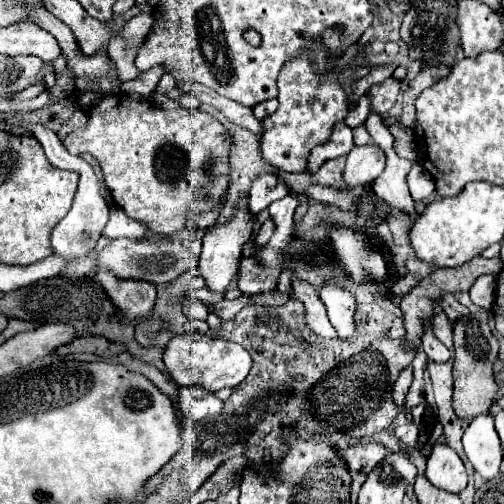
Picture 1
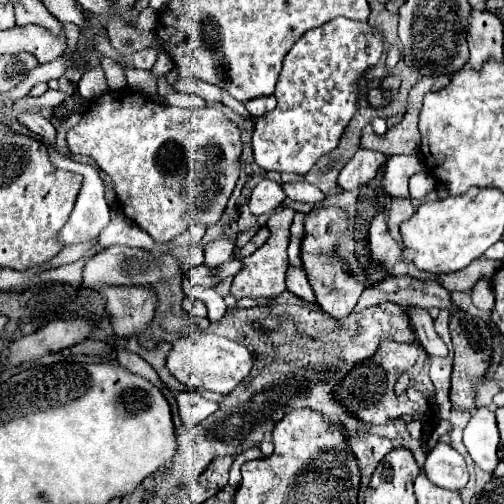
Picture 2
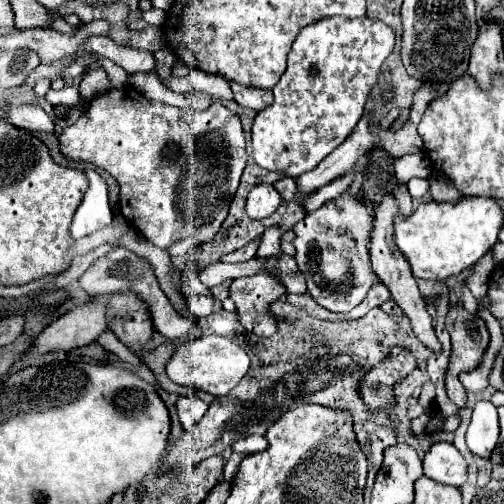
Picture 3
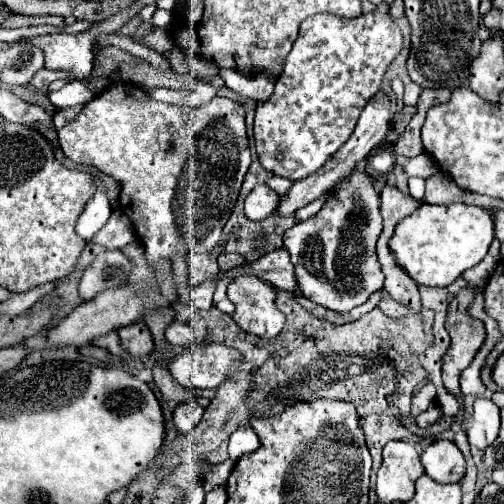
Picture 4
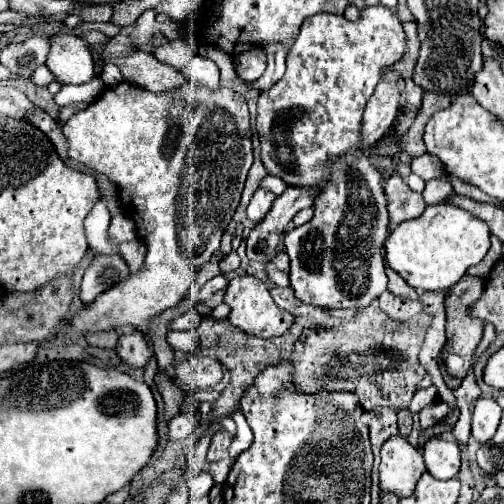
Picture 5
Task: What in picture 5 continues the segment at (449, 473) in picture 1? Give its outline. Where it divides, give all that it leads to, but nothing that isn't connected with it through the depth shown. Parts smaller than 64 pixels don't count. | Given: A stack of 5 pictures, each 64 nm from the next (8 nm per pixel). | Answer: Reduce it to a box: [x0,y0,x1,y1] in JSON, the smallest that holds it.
[424,438,460,480]

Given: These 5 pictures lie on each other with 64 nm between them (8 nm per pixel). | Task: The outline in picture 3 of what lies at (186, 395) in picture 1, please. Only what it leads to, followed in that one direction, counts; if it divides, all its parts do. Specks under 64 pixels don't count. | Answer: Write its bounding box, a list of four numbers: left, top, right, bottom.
[176,396,208,430]

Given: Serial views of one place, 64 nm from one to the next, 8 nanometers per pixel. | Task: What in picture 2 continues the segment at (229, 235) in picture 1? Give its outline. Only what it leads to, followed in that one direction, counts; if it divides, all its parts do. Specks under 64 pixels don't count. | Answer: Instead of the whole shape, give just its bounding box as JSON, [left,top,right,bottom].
[204,240,234,268]

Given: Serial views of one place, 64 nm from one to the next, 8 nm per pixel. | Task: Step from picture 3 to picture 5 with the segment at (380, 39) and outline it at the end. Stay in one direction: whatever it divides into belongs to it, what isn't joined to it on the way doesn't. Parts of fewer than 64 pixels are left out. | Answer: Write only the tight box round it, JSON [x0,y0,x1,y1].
[258,6,404,308]

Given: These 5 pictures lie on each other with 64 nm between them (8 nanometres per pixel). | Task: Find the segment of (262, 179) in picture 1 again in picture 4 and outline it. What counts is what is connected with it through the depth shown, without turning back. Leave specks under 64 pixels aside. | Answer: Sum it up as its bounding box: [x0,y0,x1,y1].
[244,184,278,220]

